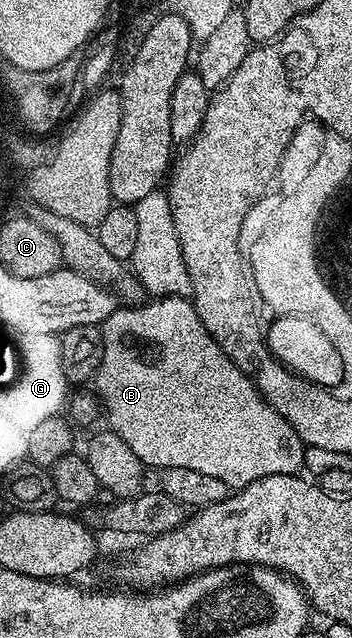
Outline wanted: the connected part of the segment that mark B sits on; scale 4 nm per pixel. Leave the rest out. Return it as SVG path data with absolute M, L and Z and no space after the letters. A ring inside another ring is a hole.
M152 297L142 304L127 304L122 308L116 308L112 314L115 318L107 317L106 322L101 326L104 358L101 360L100 370L96 372L93 387L99 393L99 398L103 401L103 410L107 413L106 429L110 433L121 436L121 440L125 440L125 444L129 444L129 448L133 448L134 454L142 460L144 467L159 466L160 471L169 468L193 468L193 472L202 472L205 476L217 476L217 480L225 480L228 488L242 488L253 484L253 480L261 480L265 476L299 474L304 469L305 447L297 436L297 432L293 432L290 424L264 400L259 389L251 381L251 377L245 372L241 372L241 368L237 368L237 364L233 364L233 360L229 360L229 356L219 347L217 340L213 340L213 336L209 336L205 324L201 324L201 320L197 316L194 301L188 300L186 297ZM135 342L148 342L159 355L150 362L149 359L143 358L142 352L135 347Z

